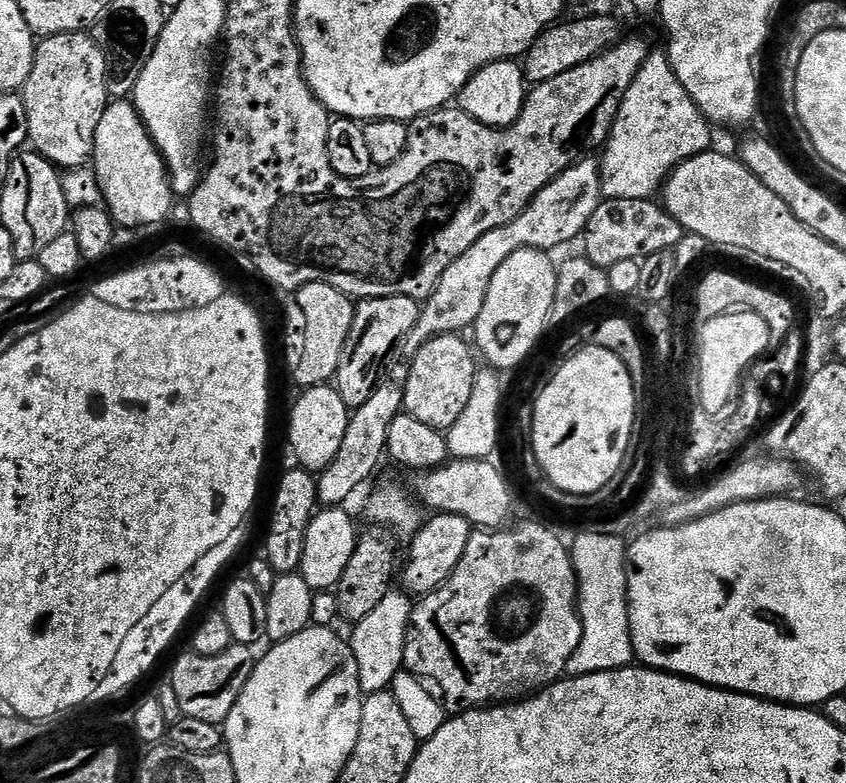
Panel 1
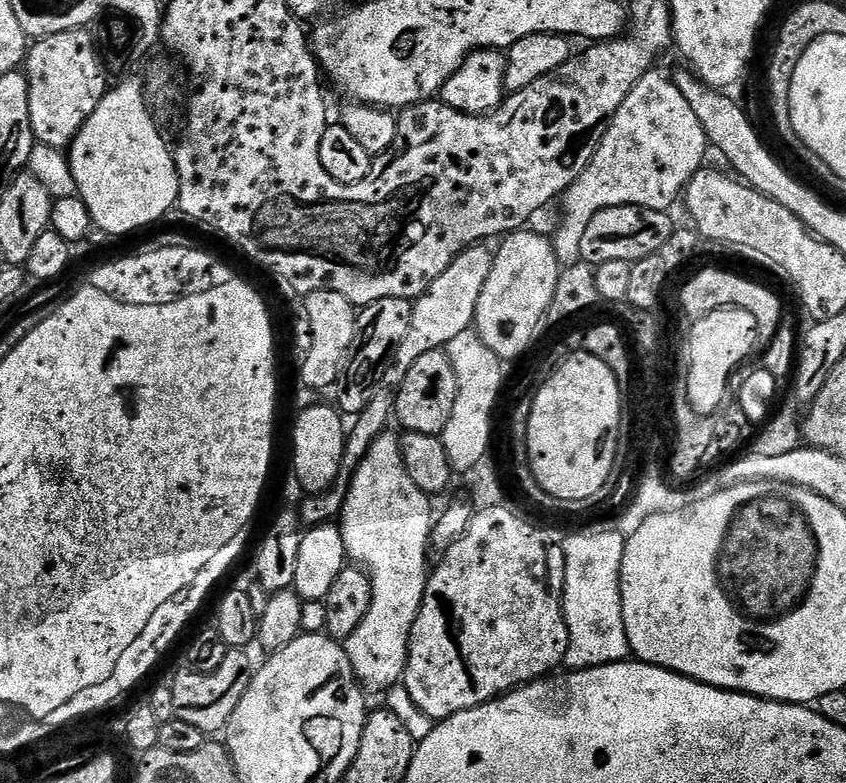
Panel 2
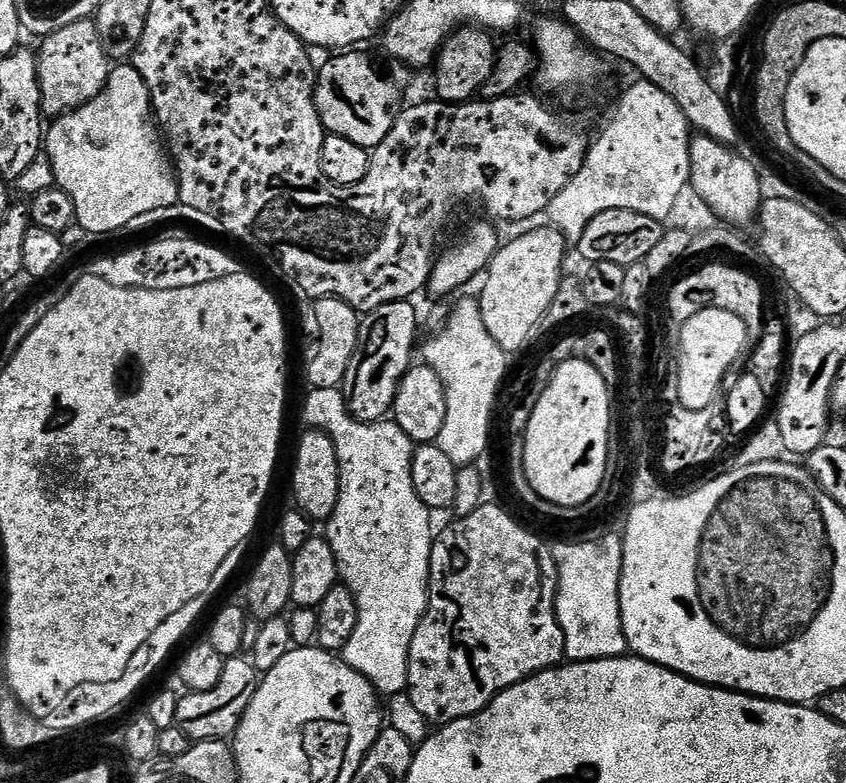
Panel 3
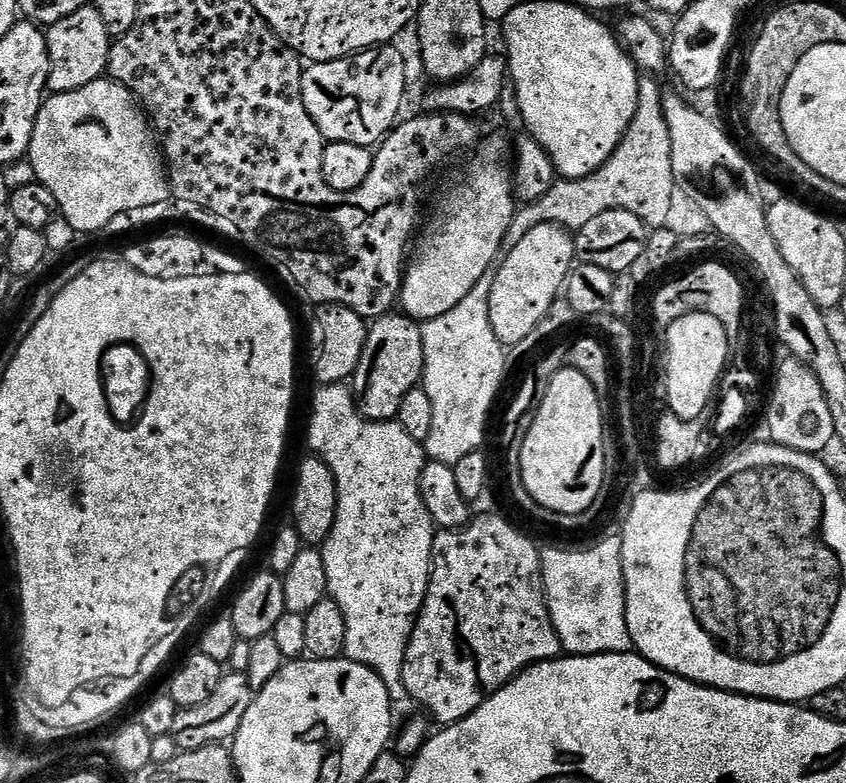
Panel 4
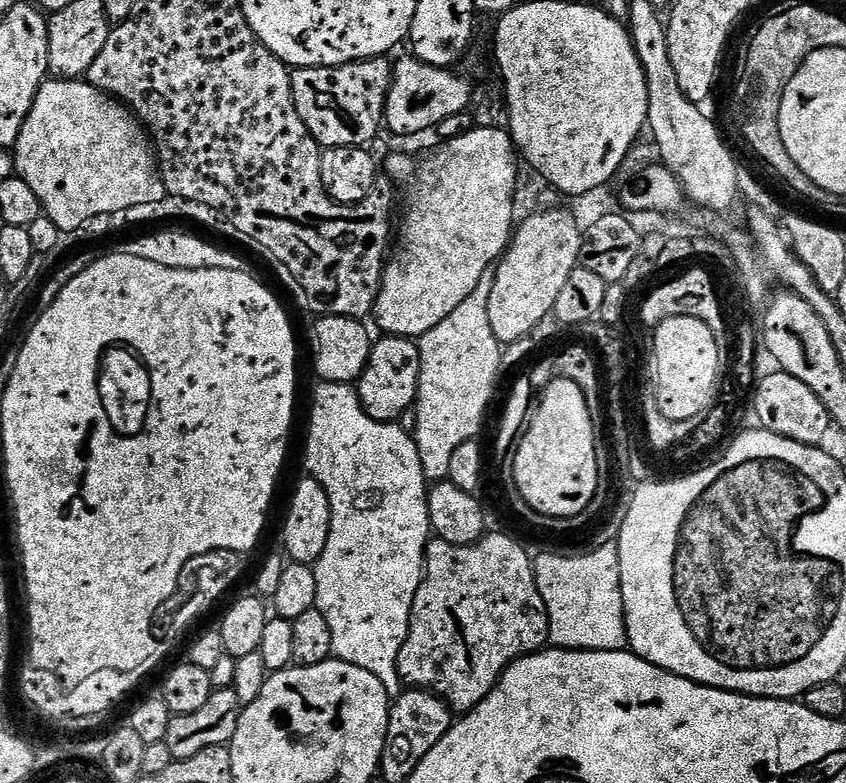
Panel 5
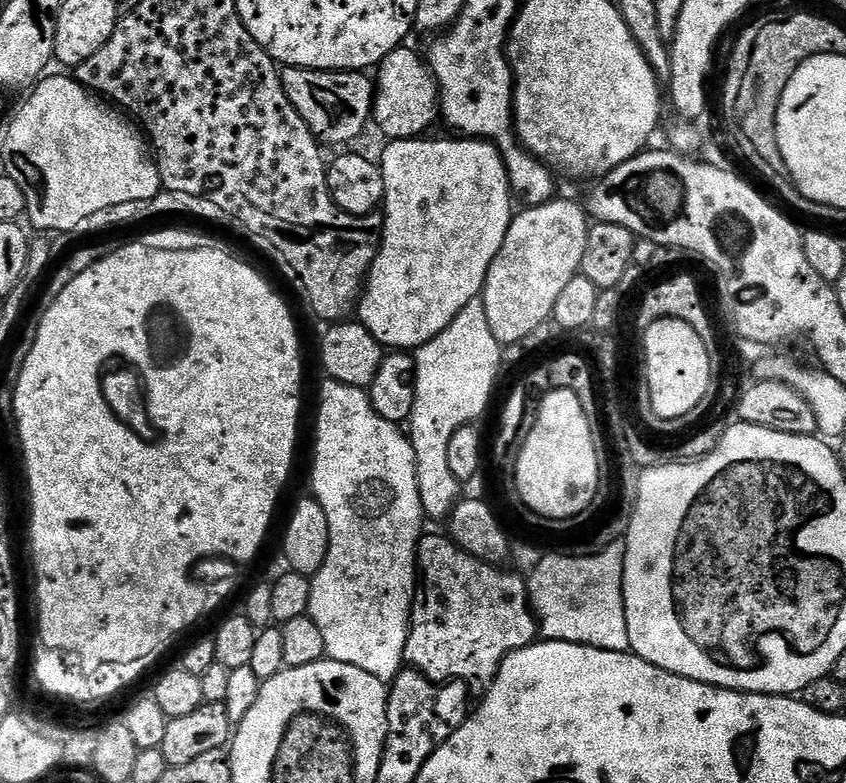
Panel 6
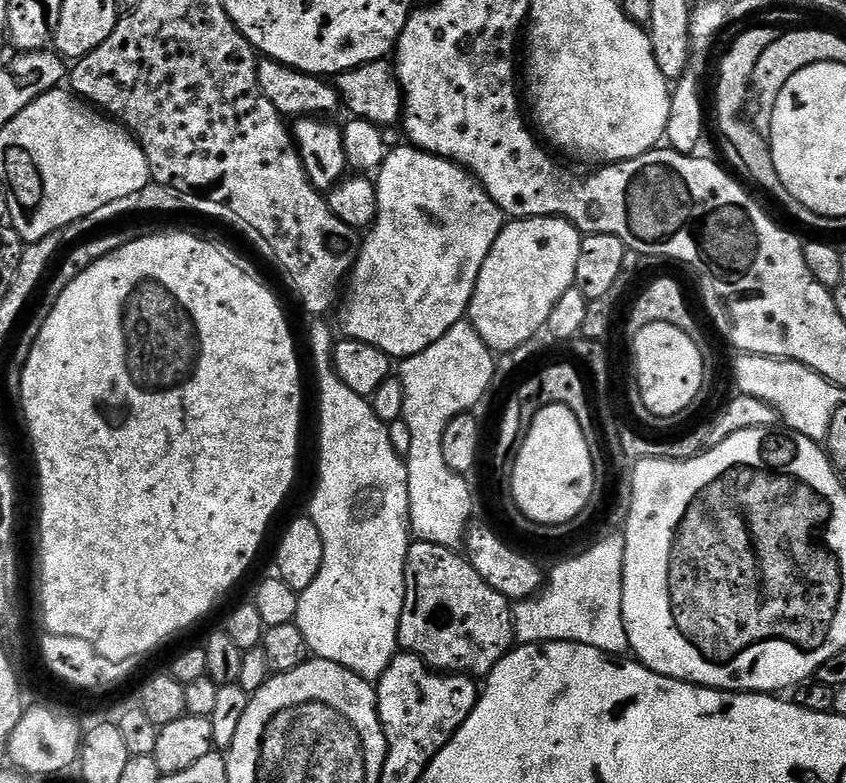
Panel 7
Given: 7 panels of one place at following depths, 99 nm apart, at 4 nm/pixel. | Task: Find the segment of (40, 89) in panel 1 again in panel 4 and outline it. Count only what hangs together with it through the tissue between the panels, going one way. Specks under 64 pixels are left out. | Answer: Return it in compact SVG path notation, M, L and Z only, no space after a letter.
M79 8L74 10L74 14L66 14L66 18L47 25L46 35L50 54L49 93L82 90L82 86L90 86L90 82L101 79L107 73L113 37L108 35L102 14L98 14L96 8Z

